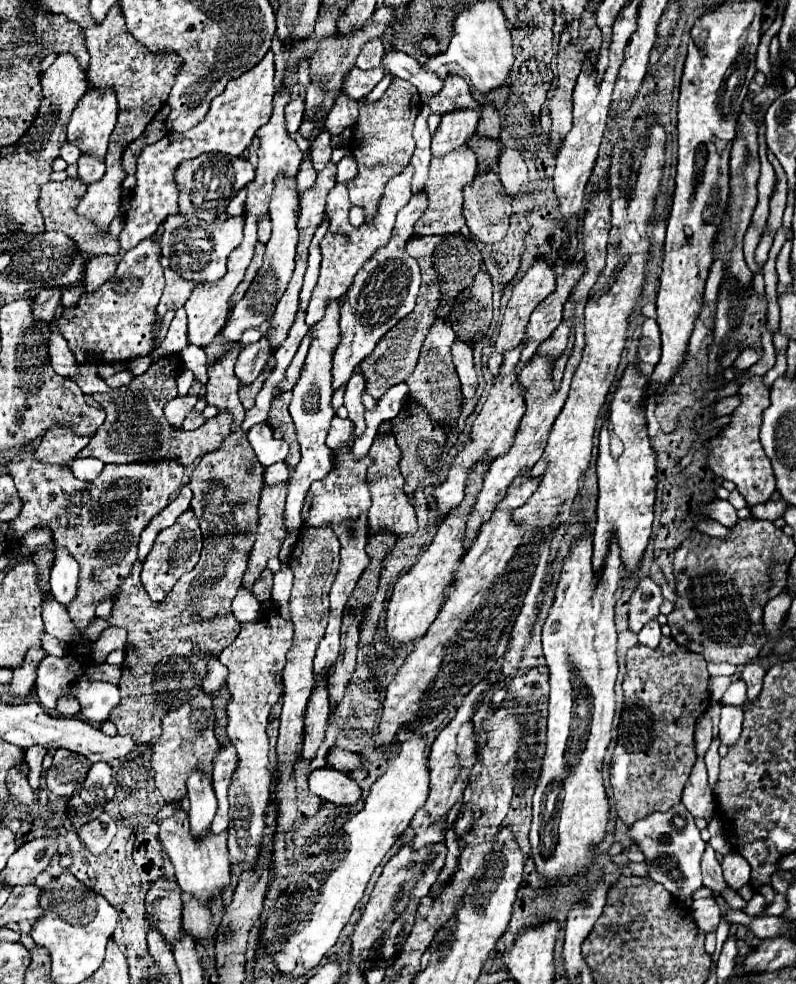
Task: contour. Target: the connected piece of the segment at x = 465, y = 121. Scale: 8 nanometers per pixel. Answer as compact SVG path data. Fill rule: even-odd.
M460 109L442 115L442 121L432 135L432 155L440 157L468 145L468 139L472 137L472 133L476 133L478 119L478 113L474 113L472 109Z

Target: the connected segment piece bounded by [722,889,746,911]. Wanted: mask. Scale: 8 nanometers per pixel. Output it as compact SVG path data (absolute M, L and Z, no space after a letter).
M726 889L724 893L722 893L722 897L726 899L726 903L732 907L732 909L738 909L738 911L742 911L744 907L746 907L746 901L736 893L736 891L732 891L732 889Z

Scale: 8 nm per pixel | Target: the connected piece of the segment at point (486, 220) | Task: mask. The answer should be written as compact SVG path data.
M478 171L474 183L464 189L464 217L472 235L476 235L482 243L488 243L488 245L500 243L506 237L510 215L512 215L510 197L506 195L498 175L494 171L486 171L486 173Z

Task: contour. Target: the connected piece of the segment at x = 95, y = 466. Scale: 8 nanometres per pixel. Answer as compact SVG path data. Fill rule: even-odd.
M76 457L72 463L70 463L70 469L76 478L83 481L93 481L102 473L102 467L104 463L100 459L80 459Z

